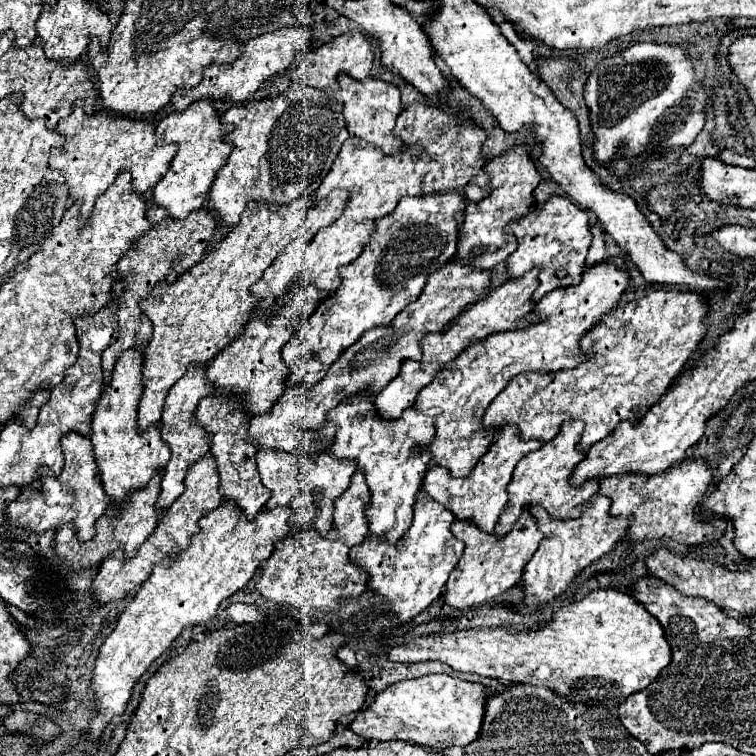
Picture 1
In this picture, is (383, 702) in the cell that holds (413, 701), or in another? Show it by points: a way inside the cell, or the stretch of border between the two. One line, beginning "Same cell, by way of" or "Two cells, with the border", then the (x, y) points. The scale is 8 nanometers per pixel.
Same cell, by way of (398, 700)

